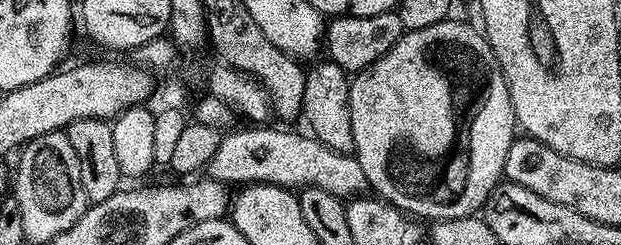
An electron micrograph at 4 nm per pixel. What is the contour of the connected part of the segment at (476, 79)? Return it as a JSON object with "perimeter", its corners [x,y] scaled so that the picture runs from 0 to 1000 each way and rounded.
{"perimeter":[[[715,78],[691,110],[651,131],[649,151],[618,233],[607,241],[593,282],[583,282],[580,298],[570,302],[562,331],[562,453],[572,588],[568,637],[581,665],[581,698],[588,698],[593,759],[615,816],[630,824],[638,853],[649,857],[651,873],[670,869],[675,886],[694,886],[692,894],[757,886],[770,873],[783,829],[784,800],[812,735],[813,633],[820,633],[823,580],[833,555],[833,498],[823,433],[823,392],[816,367],[816,327],[794,224],[791,180],[767,106],[765,122],[762,106],[750,102],[746,86],[726,82]]]}

